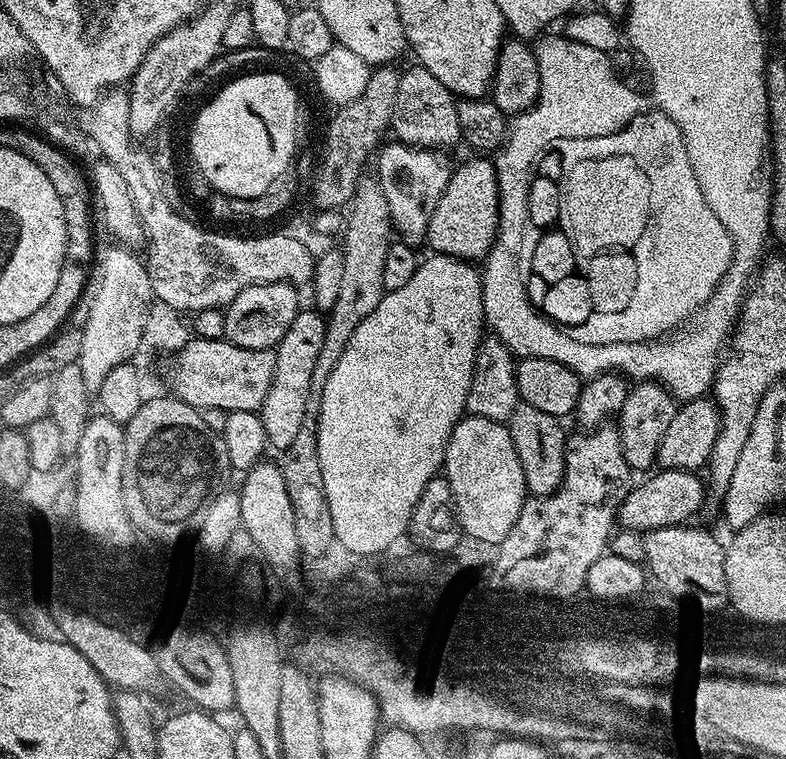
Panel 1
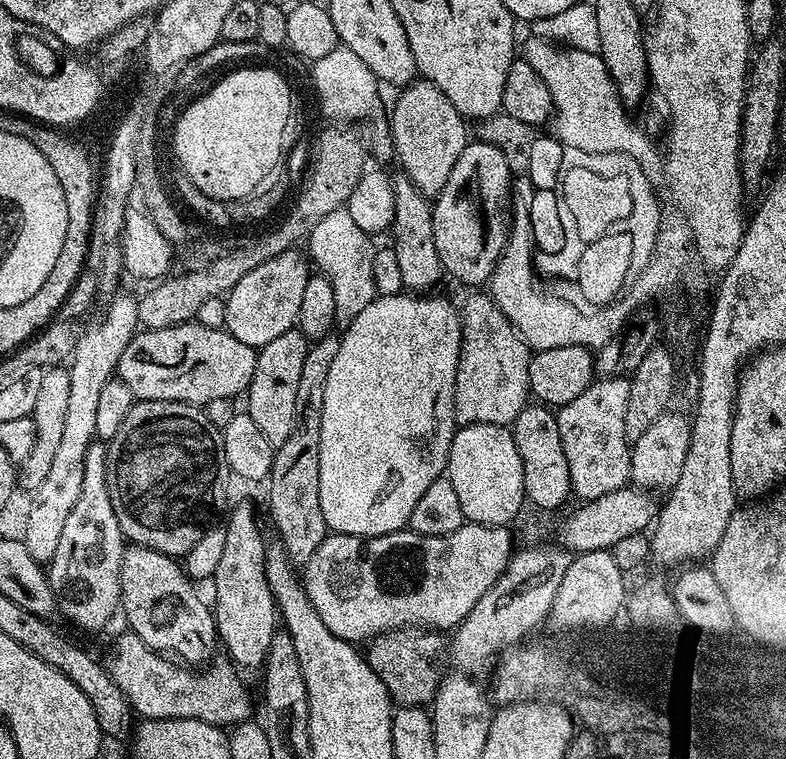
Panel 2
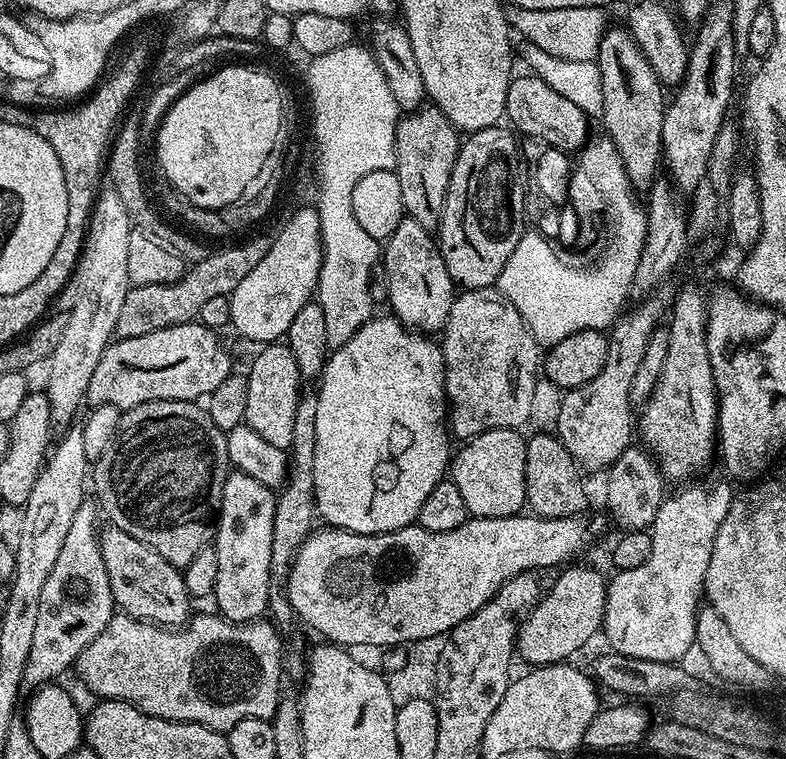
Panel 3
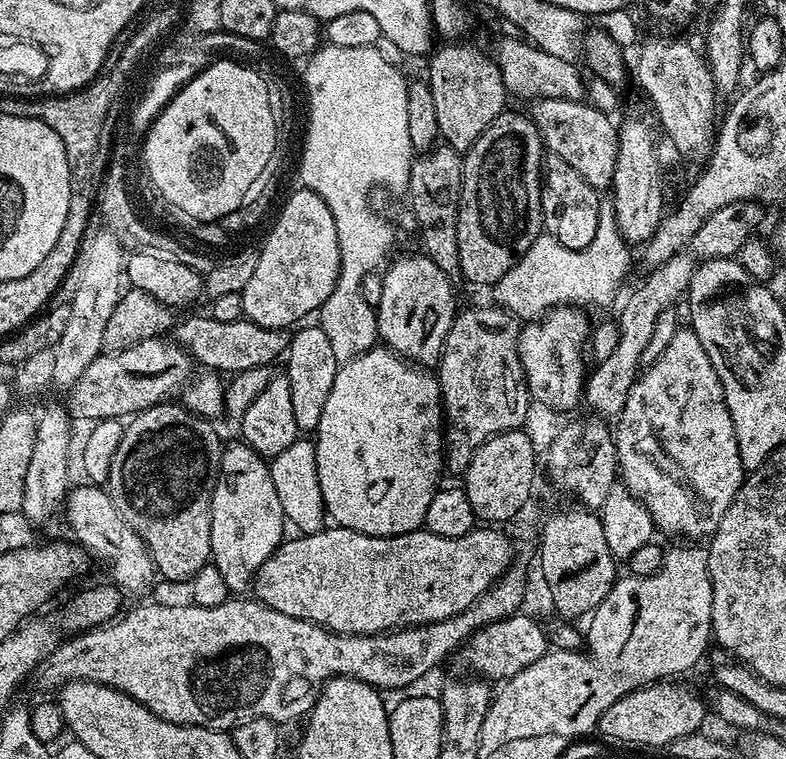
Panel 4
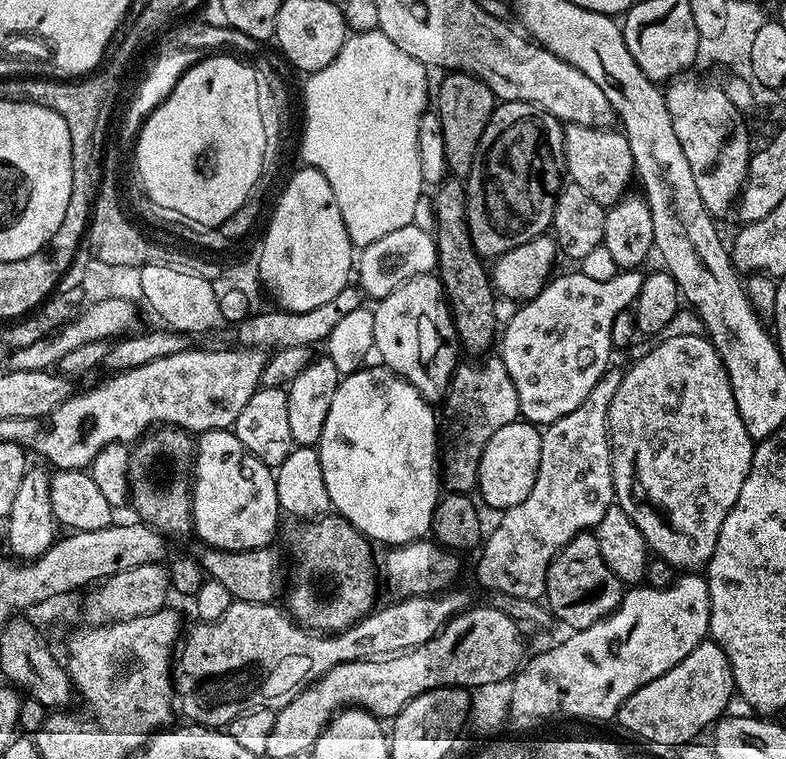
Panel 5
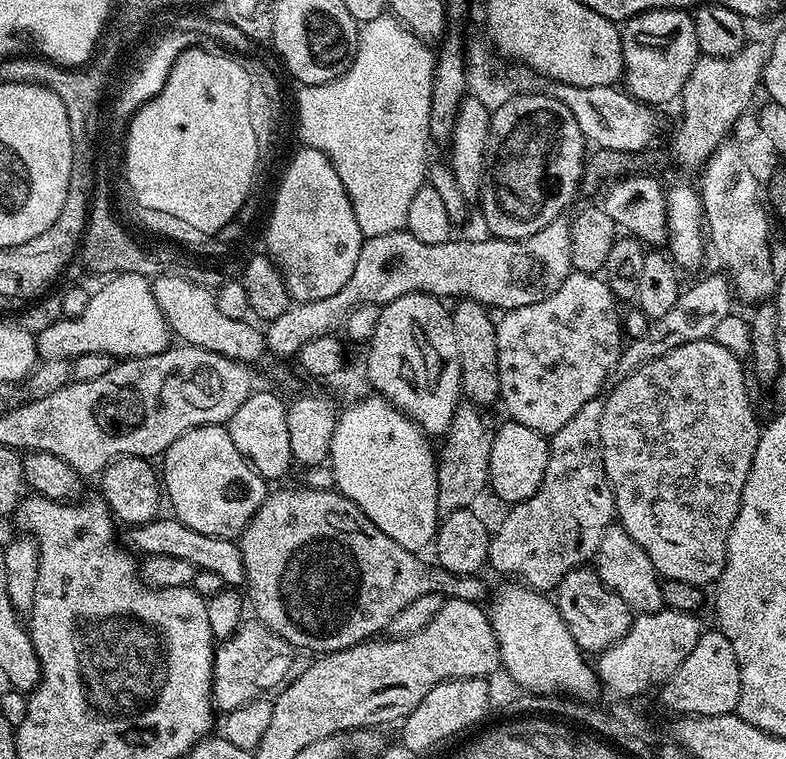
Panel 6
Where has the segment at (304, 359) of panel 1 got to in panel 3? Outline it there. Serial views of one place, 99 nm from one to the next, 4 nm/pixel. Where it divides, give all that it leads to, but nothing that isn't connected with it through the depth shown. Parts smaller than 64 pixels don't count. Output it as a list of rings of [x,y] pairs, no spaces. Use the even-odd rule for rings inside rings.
[[[268,342],[261,348],[264,349],[253,358],[252,365],[246,369],[248,385],[244,423],[266,442],[288,450],[291,449],[294,438],[294,410],[298,410],[302,395],[302,377],[298,362],[294,362],[294,354],[288,349],[287,343]]]

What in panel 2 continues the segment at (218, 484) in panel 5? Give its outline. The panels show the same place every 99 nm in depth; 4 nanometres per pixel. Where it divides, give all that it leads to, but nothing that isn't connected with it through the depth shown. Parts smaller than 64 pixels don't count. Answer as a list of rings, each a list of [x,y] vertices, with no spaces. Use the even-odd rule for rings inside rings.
[[[240,504],[232,513],[229,511],[228,525],[224,528],[222,535],[222,559],[214,577],[216,584],[216,604],[214,602],[214,613],[216,617],[216,632],[219,643],[225,648],[227,655],[233,664],[244,668],[259,669],[264,663],[270,642],[278,631],[278,609],[276,599],[272,597],[270,586],[266,582],[266,570],[264,569],[264,549],[266,539],[260,533],[260,524],[256,521],[256,512],[248,504]]]

